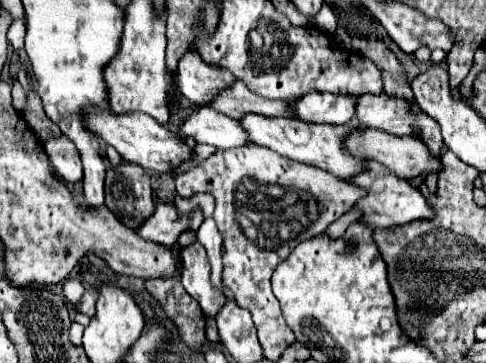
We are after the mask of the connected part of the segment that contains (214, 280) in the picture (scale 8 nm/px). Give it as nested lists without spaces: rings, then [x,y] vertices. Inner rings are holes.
[[[205,218],[201,228],[195,232],[197,234],[197,240],[207,248],[207,254],[209,254],[209,262],[211,262],[211,284],[223,292],[223,276],[221,276],[221,268],[223,268],[223,262],[221,262],[221,234],[215,226],[215,220],[213,218]]]

